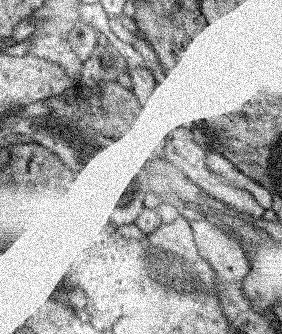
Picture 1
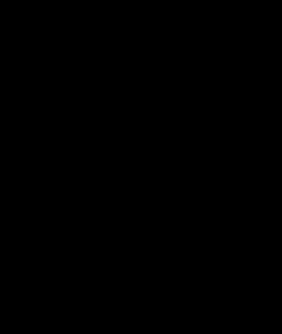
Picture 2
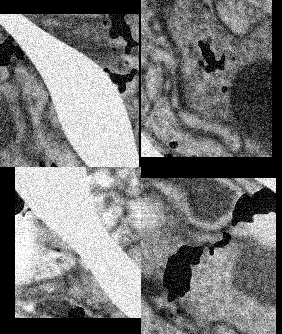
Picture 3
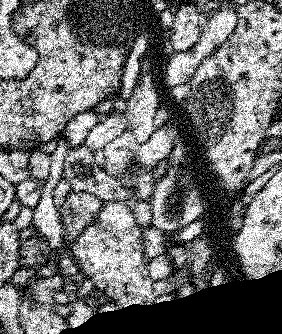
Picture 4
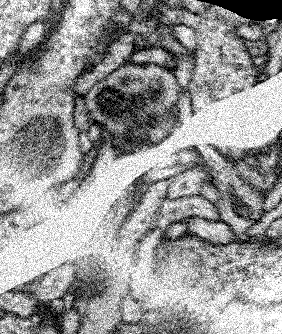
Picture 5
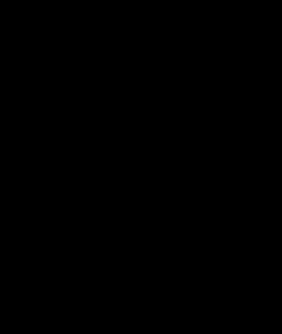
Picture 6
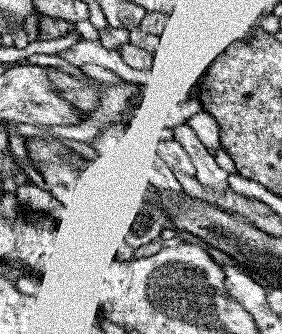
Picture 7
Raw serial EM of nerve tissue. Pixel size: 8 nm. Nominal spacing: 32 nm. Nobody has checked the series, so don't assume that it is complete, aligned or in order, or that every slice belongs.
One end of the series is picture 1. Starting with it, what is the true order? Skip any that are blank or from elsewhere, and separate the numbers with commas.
1, 3, 4, 5, 7

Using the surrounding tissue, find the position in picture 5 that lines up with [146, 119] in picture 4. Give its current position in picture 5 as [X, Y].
[147, 201]

